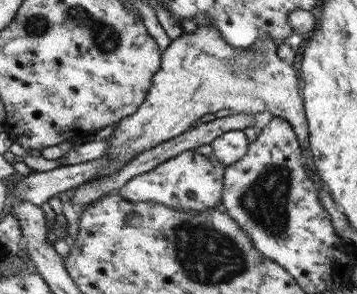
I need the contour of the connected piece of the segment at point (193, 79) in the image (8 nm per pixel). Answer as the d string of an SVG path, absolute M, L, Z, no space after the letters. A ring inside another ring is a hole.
M199 26L192 33L183 32L181 36L172 40L164 52L161 68L155 74L153 79L152 89L148 93L147 99L141 104L137 112L131 116L122 119L119 124L116 124L113 133L109 136L109 147L106 149L104 156L110 161L109 165L101 167L99 173L95 173L89 182L95 182L103 176L111 176L115 172L119 172L125 164L134 160L139 154L144 151L156 147L158 144L175 139L176 136L183 135L187 129L197 123L205 114L215 115L219 110L229 109L234 113L261 113L265 110L270 110L273 117L281 118L291 124L297 140L302 148L302 155L305 156L305 164L311 170L311 178L316 186L325 189L325 183L319 177L312 151L309 147L309 129L304 112L304 105L301 96L299 96L299 83L294 66L287 64L277 56L279 46L273 42L273 38L269 36L261 36L259 40L251 48L241 50L241 48L233 48L229 46L221 34L213 28L213 26Z

